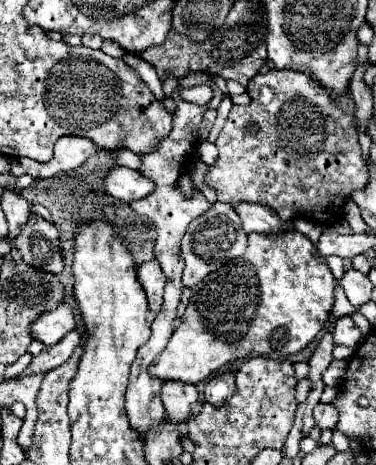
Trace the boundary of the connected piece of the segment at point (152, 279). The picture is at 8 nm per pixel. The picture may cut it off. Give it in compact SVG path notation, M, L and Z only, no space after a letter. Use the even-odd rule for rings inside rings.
M156 259L152 261L146 261L138 267L138 281L142 283L146 295L148 295L148 303L150 303L150 309L152 311L160 311L160 305L162 305L162 293L164 293L164 273L158 265Z

